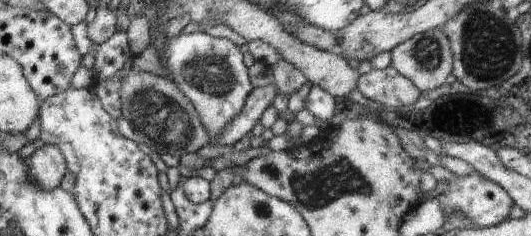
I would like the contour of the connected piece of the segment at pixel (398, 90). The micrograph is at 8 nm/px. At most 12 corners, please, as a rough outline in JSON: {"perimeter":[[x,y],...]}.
{"perimeter":[[391,65],[360,75],[365,98],[395,109],[421,94]]}

